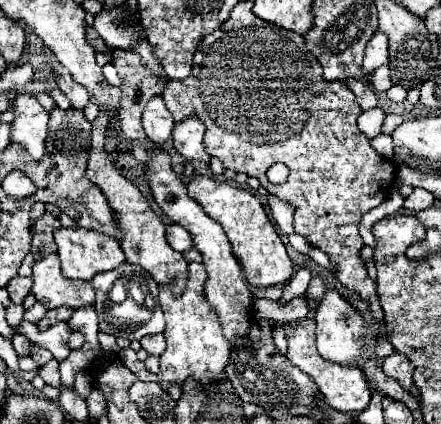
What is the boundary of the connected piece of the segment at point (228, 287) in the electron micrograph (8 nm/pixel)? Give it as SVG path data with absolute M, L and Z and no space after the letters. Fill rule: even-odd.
M151 146L151 148L147 148L147 156L149 156L149 162L145 166L145 178L147 178L147 184L151 188L151 194L153 194L155 202L159 204L159 208L163 210L163 214L169 220L173 220L175 224L183 226L191 234L195 248L203 256L203 264L205 264L205 270L209 276L205 282L205 296L207 296L207 300L211 300L211 306L219 314L219 322L223 326L225 338L229 342L235 342L239 336L243 336L247 332L247 326L251 326L253 308L251 308L251 290L245 282L243 268L239 266L237 258L231 252L231 244L227 240L227 234L223 232L223 228L215 220L211 220L203 212L199 202L189 198L187 188L179 180L179 176L173 172L171 158L165 150L161 150L159 146Z

